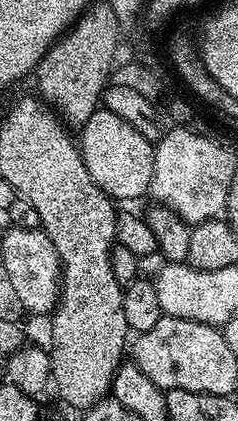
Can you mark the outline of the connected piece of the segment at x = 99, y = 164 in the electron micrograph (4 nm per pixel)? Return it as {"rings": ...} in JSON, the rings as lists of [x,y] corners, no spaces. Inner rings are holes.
{"rings":[[[98,109],[79,131],[79,150],[87,165],[87,173],[108,193],[110,199],[137,199],[148,192],[153,176],[154,144],[139,133],[139,129],[131,129],[123,117],[115,117],[115,113]]]}

